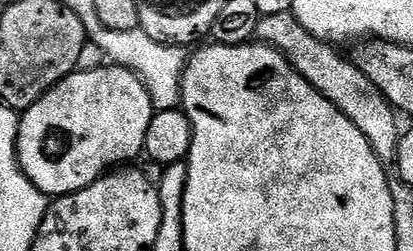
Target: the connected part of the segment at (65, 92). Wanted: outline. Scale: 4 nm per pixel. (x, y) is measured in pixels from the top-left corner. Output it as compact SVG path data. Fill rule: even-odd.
M103 65L97 70L80 68L67 74L58 85L50 87L29 110L19 115L16 155L25 176L43 194L49 196L73 194L94 184L113 168L123 167L131 163L128 162L131 158L144 154L146 128L150 128L150 120L154 113L148 89L138 76L134 76L134 72L121 66Z

